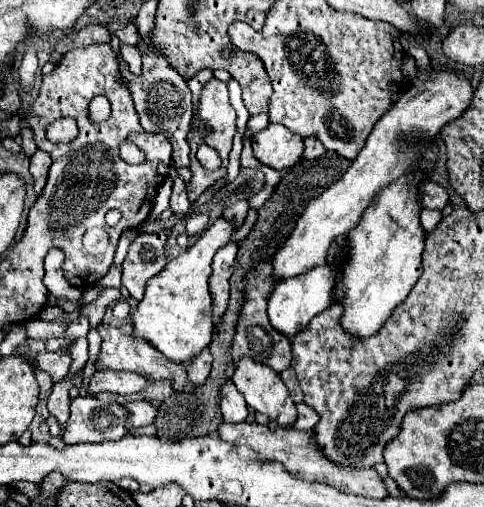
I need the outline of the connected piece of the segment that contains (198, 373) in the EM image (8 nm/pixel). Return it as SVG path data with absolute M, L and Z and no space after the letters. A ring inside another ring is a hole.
M204 349L200 355L196 355L192 361L184 363L184 369L188 373L188 381L198 387L206 381L208 373L210 373L210 363L212 363L212 357L210 357L210 351Z

